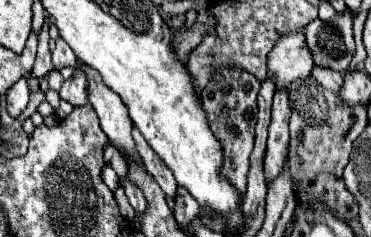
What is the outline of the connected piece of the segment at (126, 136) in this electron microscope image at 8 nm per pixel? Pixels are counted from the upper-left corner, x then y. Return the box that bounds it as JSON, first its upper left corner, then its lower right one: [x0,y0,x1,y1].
[80,64,142,166]

